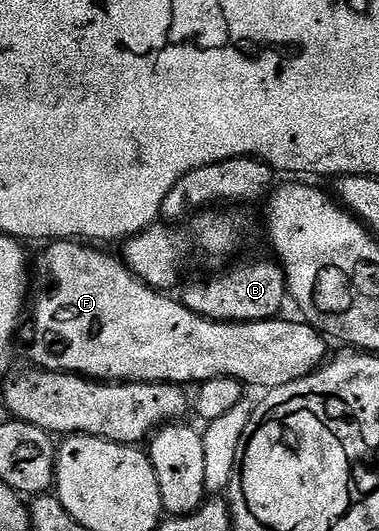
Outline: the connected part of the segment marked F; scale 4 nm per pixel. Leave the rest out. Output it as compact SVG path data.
M55 240L50 243L51 246L39 258L39 263L34 263L33 274L39 277L39 295L34 295L33 306L35 302L35 339L31 342L31 358L36 367L44 370L57 370L69 374L81 374L92 380L106 380L109 382L173 382L176 384L198 384L208 382L214 378L235 378L238 382L251 386L263 386L270 388L289 384L293 380L301 380L309 376L323 365L328 357L328 343L321 337L320 331L306 321L299 322L279 322L278 317L267 319L266 322L214 322L208 318L203 318L200 314L195 314L184 306L178 297L170 298L170 293L156 290L154 286L149 286L142 282L122 257L106 254L106 249L96 248L91 244L84 244L79 240Z

